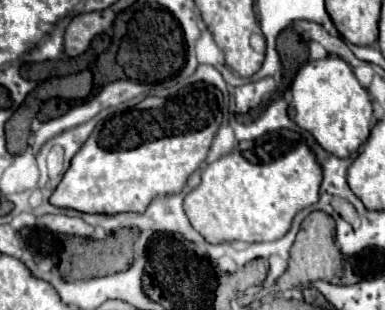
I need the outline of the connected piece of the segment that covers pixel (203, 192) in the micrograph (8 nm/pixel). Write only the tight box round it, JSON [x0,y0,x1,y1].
[185,130,323,242]

